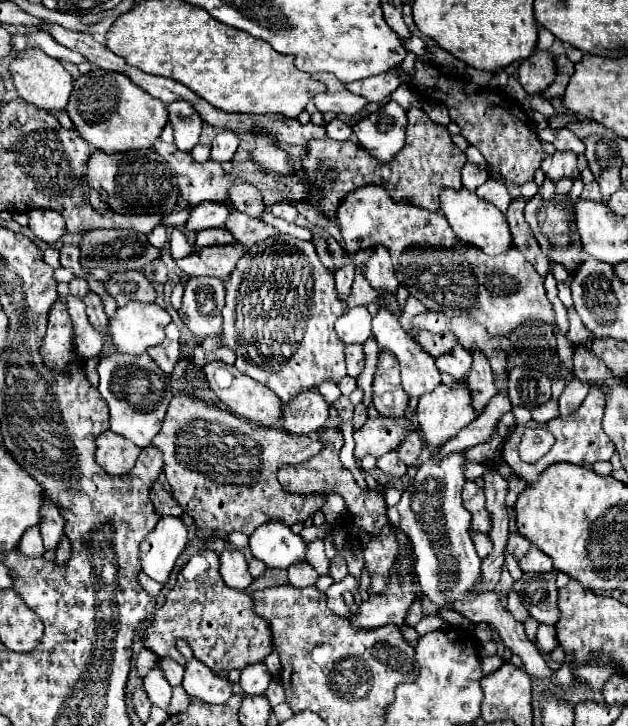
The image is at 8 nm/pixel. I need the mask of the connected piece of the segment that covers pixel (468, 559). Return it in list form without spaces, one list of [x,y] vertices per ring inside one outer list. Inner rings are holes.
[[[463,452],[447,454],[441,462],[429,458],[421,464],[417,470],[413,484],[403,490],[403,496],[397,506],[387,510],[387,516],[391,524],[399,530],[403,530],[409,540],[413,542],[413,554],[415,554],[415,574],[419,578],[419,586],[423,596],[427,596],[437,608],[449,606],[453,612],[465,616],[473,624],[489,624],[493,626],[503,644],[511,648],[513,654],[521,656],[527,674],[533,674],[541,680],[557,682],[565,690],[569,690],[573,682],[571,670],[565,666],[557,672],[547,668],[545,660],[537,652],[535,644],[527,638],[523,624],[517,622],[509,610],[503,608],[499,596],[495,590],[477,590],[475,582],[481,580],[481,560],[477,558],[475,546],[469,536],[471,528],[471,514],[463,508],[461,502],[461,488],[465,484],[463,478],[465,470],[465,456]]]

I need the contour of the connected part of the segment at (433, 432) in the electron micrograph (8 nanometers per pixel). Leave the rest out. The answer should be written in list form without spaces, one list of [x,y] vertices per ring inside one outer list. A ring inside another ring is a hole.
[[[459,380],[459,384],[455,388],[449,386],[437,386],[433,392],[423,394],[419,398],[419,406],[417,406],[417,422],[419,422],[419,434],[427,440],[429,448],[439,448],[441,444],[445,444],[449,438],[457,436],[458,432],[468,426],[477,418],[475,408],[471,404],[471,390],[467,388],[465,380]]]

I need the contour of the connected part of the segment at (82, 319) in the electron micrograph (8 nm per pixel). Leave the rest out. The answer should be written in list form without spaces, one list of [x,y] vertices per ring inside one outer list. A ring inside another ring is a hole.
[[[58,283],[57,292],[67,300],[68,312],[71,314],[73,328],[75,328],[75,352],[77,352],[77,356],[81,356],[83,360],[96,357],[105,344],[105,336],[89,324],[85,312],[86,305],[70,293],[67,283]]]

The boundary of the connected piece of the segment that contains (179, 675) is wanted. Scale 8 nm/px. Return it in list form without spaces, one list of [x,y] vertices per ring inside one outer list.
[[[161,662],[161,666],[163,666],[163,672],[165,672],[169,684],[179,686],[183,680],[183,666],[177,662]]]

